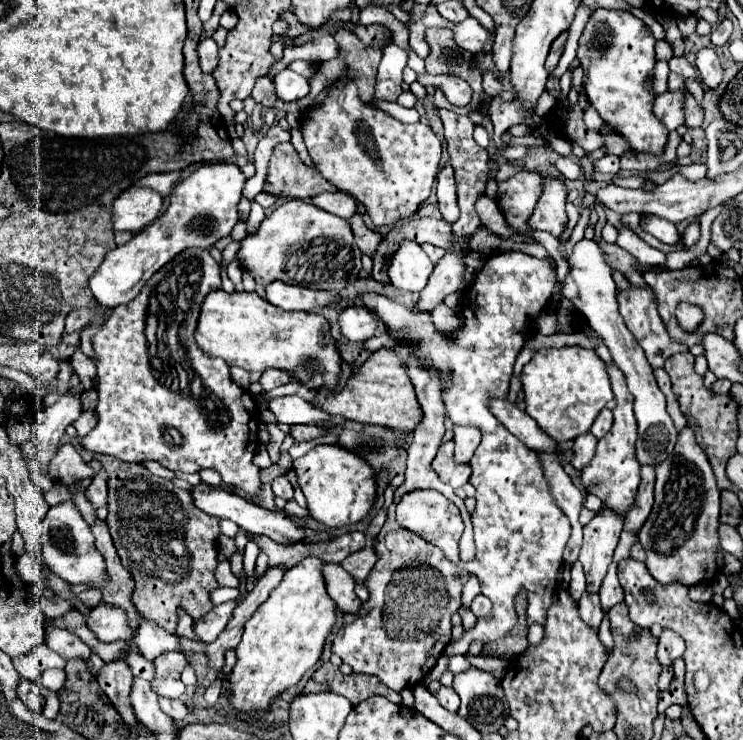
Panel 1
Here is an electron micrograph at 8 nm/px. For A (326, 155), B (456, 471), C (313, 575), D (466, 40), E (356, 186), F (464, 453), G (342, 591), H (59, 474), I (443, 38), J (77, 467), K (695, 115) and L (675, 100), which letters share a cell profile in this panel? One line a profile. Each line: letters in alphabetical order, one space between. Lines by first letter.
A E
B
C
D
F
G
H J
I
K
L

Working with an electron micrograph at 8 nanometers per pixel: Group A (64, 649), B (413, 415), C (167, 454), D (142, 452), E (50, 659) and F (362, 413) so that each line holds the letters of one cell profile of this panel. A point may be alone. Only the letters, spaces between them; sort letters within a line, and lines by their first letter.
A
B F
C D
E

